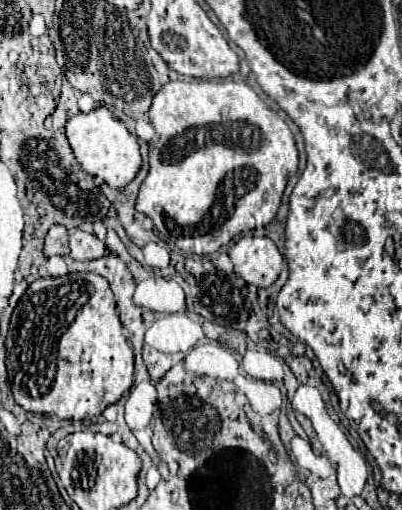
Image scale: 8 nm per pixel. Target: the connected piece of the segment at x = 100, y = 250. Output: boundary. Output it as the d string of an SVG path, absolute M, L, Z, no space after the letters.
M81 229L73 231L69 237L69 247L71 247L71 257L77 261L91 261L99 259L107 253L107 247L103 241L99 241L95 235L85 233Z

